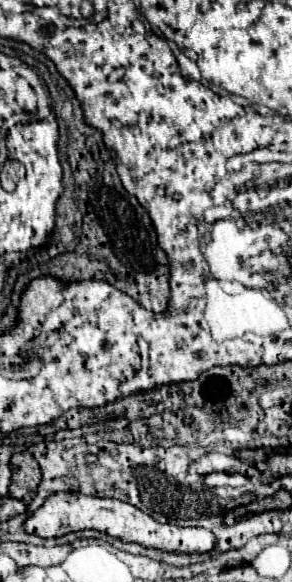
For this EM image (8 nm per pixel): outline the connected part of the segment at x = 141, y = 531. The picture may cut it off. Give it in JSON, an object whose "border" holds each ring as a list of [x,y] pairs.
{"border":[[[57,492],[51,494],[45,504],[35,510],[23,524],[27,534],[35,534],[41,538],[57,538],[77,530],[101,530],[109,536],[117,536],[125,542],[139,542],[143,546],[159,548],[159,550],[175,550],[175,552],[207,552],[215,544],[215,536],[211,530],[205,528],[175,528],[171,524],[159,524],[149,514],[141,512],[139,508],[121,502],[121,500],[107,500],[99,496],[87,496],[81,492]]]}

